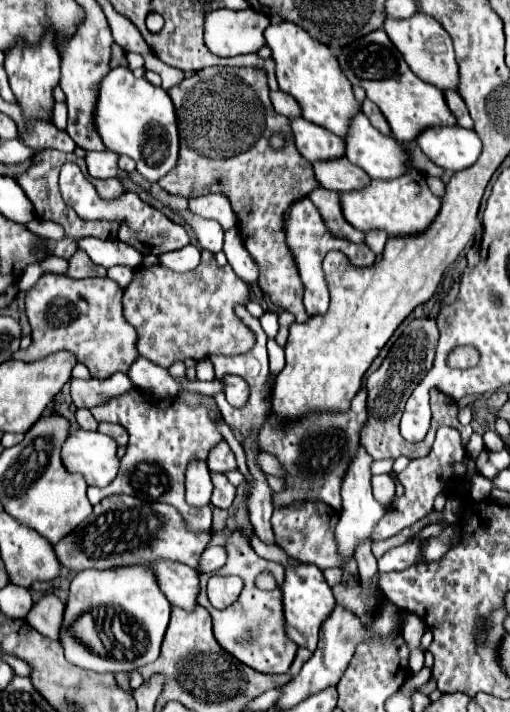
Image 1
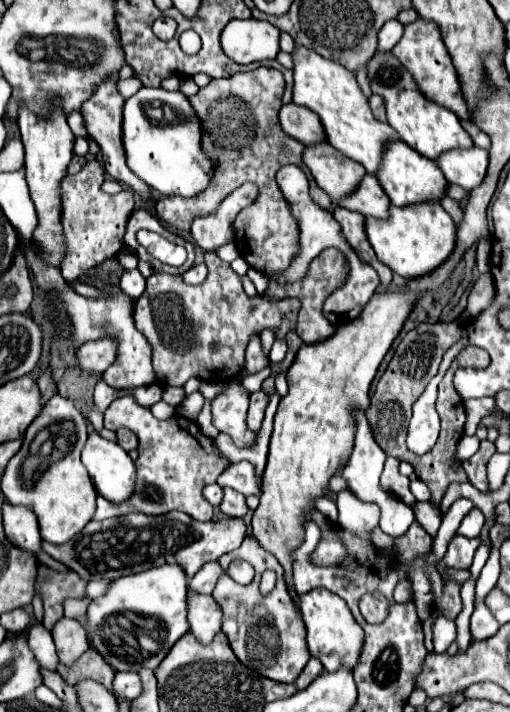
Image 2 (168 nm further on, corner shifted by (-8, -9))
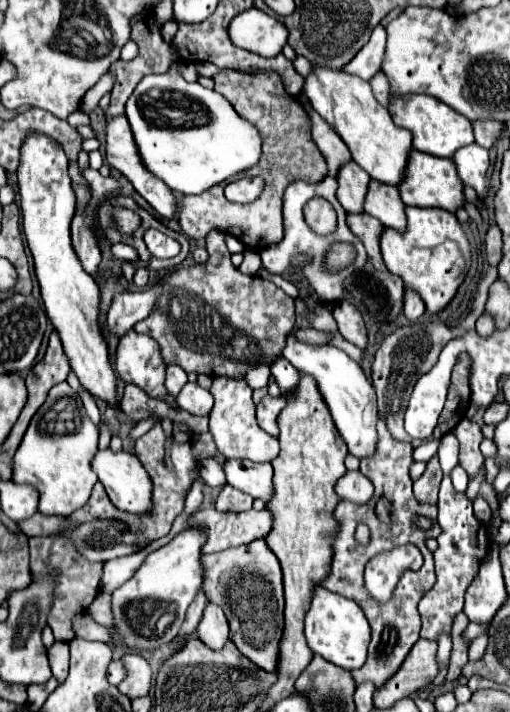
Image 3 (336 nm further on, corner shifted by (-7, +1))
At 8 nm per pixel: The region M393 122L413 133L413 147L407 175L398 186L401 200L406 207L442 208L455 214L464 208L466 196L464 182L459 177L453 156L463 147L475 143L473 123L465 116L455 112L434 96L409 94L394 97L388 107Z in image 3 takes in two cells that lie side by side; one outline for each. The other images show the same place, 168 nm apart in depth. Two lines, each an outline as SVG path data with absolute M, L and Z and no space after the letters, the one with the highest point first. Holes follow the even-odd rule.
M409 94L394 97L388 107L393 122L413 133L414 150L436 158L451 158L455 152L463 147L475 143L473 123L465 116L455 112L444 102L436 100L434 96L425 94Z
M413 149L409 165L407 165L407 175L398 189L401 200L406 207L442 208L455 214L459 208L464 208L466 202L464 187L464 182L459 177L454 160L436 158L436 156L430 156Z

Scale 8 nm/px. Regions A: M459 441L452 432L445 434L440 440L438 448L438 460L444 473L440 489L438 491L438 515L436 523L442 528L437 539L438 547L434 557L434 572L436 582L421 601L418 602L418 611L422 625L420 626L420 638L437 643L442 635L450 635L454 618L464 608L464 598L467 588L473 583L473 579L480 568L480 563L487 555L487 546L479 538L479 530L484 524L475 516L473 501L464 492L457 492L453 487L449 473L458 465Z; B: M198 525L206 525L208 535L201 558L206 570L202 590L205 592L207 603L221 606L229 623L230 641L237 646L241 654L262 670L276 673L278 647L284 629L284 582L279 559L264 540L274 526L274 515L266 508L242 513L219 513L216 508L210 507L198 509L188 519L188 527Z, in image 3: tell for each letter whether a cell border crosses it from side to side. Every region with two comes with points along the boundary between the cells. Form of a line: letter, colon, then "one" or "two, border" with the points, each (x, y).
A: one
B: two, border (263, 539), (258, 538), (221, 551), (203, 554)

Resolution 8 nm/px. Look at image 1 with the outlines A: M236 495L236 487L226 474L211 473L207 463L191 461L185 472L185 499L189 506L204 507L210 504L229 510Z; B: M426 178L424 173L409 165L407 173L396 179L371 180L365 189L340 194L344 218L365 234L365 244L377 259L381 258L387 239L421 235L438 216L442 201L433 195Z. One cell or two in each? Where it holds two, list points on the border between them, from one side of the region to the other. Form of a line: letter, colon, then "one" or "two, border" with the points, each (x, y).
A: two, border (211, 473), (212, 488), (211, 503)
B: two, border (364, 233), (369, 230), (382, 230), (389, 237)

